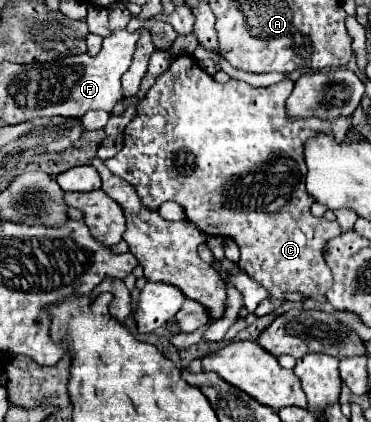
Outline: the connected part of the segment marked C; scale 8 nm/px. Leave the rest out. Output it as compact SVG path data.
M181 54L171 62L171 66L161 76L157 76L155 84L139 98L135 118L123 130L123 148L121 148L121 152L117 152L117 156L105 160L105 166L115 176L127 180L137 190L139 200L147 208L157 210L163 202L173 200L173 202L177 202L177 204L181 204L185 208L187 220L193 222L207 236L227 236L227 238L233 238L237 242L237 246L241 250L239 266L245 270L245 274L249 274L249 278L253 278L257 284L261 284L269 292L269 296L259 302L259 306L255 310L257 316L263 316L263 314L269 314L269 312L275 312L277 308L281 308L287 302L287 294L291 294L291 292L303 292L305 296L313 298L313 296L325 296L325 292L331 290L331 270L329 270L329 266L327 266L327 262L323 258L323 248L325 248L327 240L339 236L339 224L337 222L327 222L325 218L315 218L309 212L313 200L305 192L307 166L305 166L305 160L303 160L303 144L305 144L305 140L309 136L313 136L317 132L317 128L327 128L327 132L331 132L337 140L341 140L347 134L347 130L351 128L351 116L335 118L335 120L321 120L321 118L315 118L315 116L299 118L299 120L291 118L291 116L287 118L285 102L291 96L291 92L293 92L293 82L291 80L283 80L283 82L279 82L275 86L269 86L269 88L253 88L247 82L241 82L241 80L235 80L235 78L231 78L225 84L219 84L197 64L197 60L193 56Z

